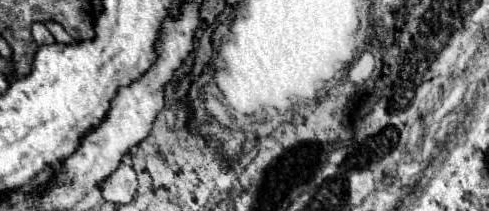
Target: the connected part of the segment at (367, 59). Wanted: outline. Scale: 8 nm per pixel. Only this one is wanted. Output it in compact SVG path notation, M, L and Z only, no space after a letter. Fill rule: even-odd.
M361 52L359 58L349 68L349 80L355 82L355 84L361 84L361 82L365 82L371 76L373 68L375 68L373 54L371 52Z

